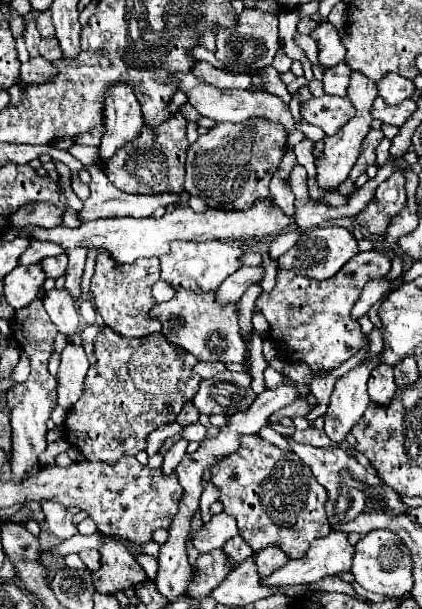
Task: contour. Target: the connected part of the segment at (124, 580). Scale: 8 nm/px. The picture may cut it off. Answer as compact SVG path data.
M104 535L98 553L102 565L92 573L96 591L116 593L146 581L144 569L138 565L138 561L134 561L134 555L128 553L126 545L122 545L120 541Z

